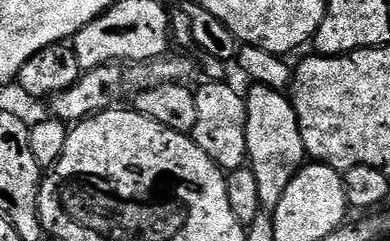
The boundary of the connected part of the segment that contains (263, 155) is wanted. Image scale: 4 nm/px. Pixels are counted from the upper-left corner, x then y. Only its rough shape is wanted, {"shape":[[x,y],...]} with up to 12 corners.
{"shape":[[252,83],[247,160],[264,209],[305,164],[290,95]]}

